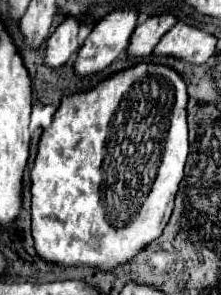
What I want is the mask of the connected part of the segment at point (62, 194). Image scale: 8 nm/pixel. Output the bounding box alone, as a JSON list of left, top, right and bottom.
[32,63,188,273]

